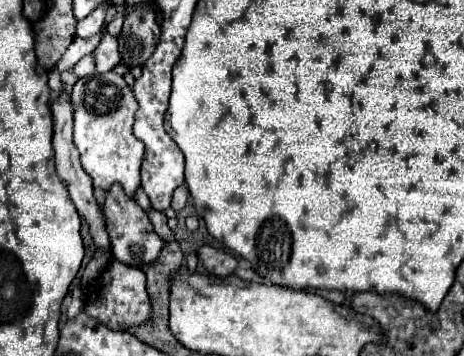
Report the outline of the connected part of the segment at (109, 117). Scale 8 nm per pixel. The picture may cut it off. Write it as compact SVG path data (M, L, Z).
M97 73L81 77L71 93L73 103L73 139L79 149L81 167L93 179L93 187L109 191L113 183L121 183L125 193L135 199L141 187L141 163L143 163L143 141L133 135L133 115L137 111L137 101L131 87L121 75Z

